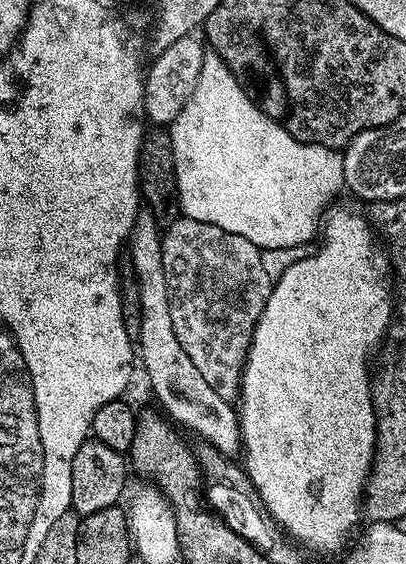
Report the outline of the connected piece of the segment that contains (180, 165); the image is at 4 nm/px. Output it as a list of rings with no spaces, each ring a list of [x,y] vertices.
[[[215,51],[206,53],[196,93],[168,132],[175,149],[181,214],[248,237],[262,251],[313,244],[324,208],[335,202],[334,194],[346,182],[343,152],[287,139],[251,107],[247,91],[239,88],[235,73]]]

